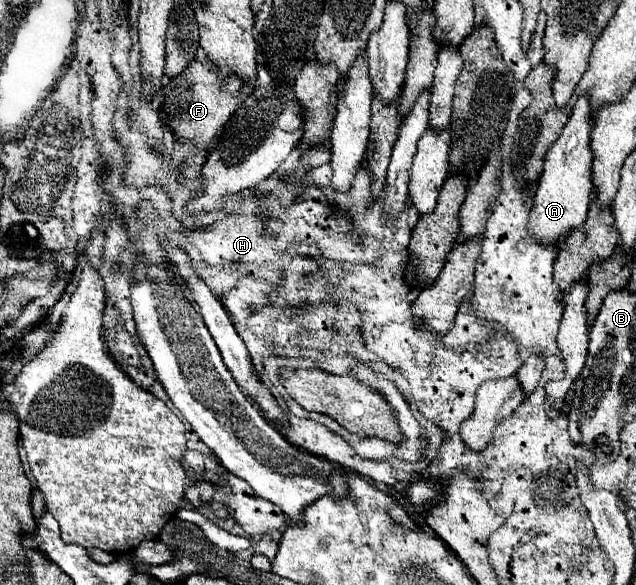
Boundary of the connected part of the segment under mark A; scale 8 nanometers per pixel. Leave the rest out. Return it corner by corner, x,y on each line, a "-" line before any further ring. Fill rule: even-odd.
583,93
577,103
573,105
571,117
565,123
565,127
559,133
559,139
553,143
553,147
545,155
543,173
537,183
533,209
529,217
529,229
537,237
537,241
543,241
541,245
563,241
573,227
583,225
589,203
591,203
591,129
595,123
595,115
589,103
587,93

